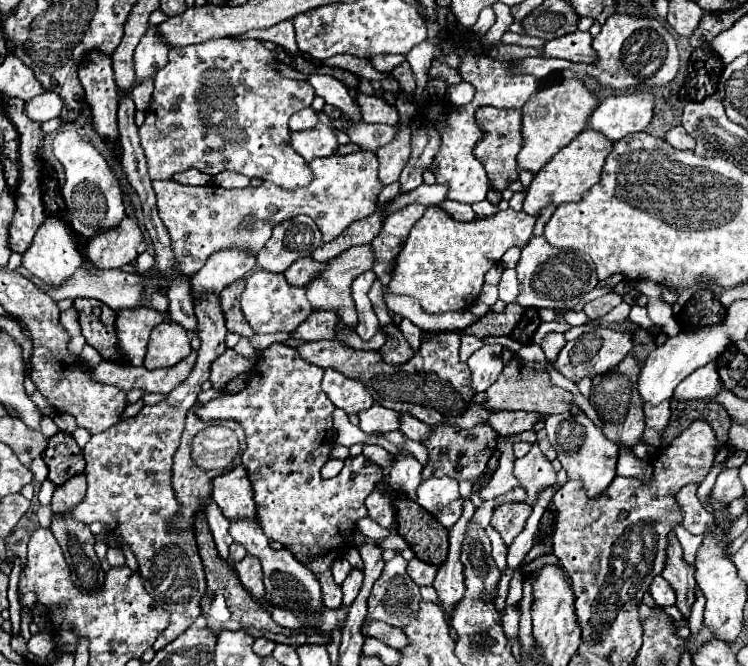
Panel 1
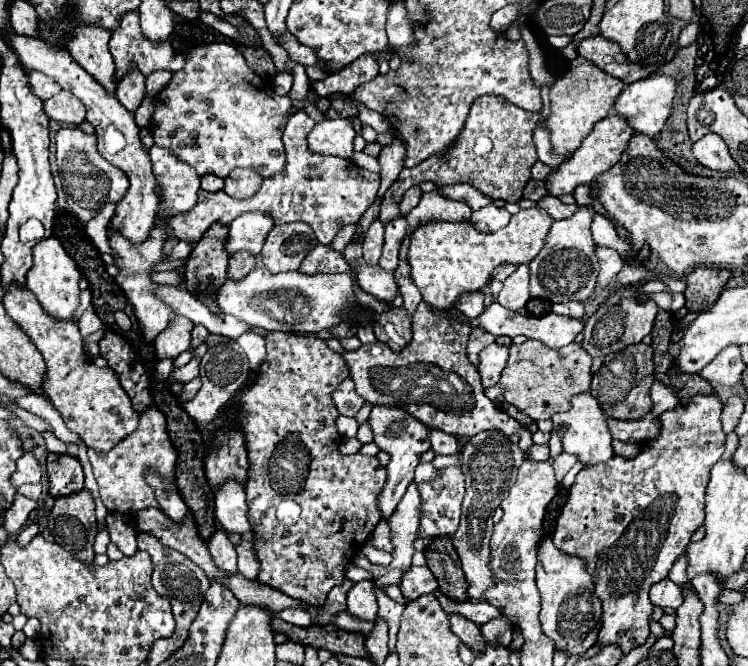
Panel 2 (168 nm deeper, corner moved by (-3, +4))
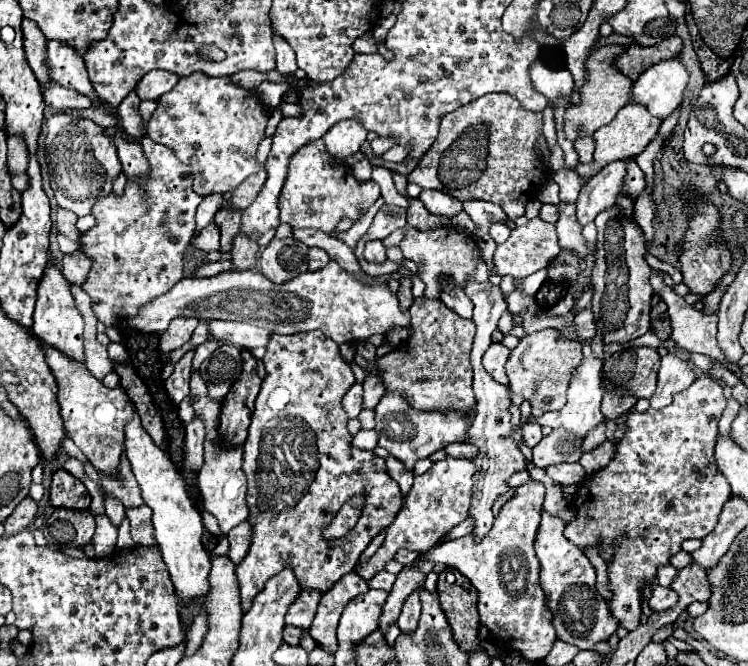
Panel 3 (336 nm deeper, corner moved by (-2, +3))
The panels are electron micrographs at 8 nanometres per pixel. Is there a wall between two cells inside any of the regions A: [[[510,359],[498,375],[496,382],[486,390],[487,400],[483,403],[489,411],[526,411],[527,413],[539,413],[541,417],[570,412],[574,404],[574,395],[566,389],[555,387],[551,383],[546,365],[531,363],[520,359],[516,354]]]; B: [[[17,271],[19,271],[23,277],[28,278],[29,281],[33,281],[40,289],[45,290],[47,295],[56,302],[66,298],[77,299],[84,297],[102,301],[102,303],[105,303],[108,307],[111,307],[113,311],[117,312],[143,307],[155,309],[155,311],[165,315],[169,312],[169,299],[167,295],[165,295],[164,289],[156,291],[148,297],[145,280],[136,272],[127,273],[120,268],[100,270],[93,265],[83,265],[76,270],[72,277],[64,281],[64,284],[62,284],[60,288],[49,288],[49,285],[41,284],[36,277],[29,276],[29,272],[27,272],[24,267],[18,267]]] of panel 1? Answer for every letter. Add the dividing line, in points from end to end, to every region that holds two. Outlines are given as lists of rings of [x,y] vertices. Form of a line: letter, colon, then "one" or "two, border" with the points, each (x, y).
A: one
B: one

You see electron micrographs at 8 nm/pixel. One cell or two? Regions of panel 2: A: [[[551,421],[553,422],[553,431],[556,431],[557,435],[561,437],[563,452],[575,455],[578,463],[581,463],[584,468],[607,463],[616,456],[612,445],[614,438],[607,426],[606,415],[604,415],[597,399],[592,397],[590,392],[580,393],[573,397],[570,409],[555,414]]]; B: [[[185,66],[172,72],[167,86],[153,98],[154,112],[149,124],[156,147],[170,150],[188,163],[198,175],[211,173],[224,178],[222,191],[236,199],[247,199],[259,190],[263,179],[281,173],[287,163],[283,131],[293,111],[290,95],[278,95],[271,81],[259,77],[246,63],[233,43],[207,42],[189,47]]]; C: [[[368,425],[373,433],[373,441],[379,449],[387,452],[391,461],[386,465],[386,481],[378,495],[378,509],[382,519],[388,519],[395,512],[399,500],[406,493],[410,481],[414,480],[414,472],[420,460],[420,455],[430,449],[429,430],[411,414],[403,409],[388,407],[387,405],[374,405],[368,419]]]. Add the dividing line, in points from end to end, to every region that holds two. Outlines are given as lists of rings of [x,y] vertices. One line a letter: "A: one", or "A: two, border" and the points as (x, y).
A: one
B: two, border (264, 177), (252, 169), (236, 167), (224, 178)
C: one

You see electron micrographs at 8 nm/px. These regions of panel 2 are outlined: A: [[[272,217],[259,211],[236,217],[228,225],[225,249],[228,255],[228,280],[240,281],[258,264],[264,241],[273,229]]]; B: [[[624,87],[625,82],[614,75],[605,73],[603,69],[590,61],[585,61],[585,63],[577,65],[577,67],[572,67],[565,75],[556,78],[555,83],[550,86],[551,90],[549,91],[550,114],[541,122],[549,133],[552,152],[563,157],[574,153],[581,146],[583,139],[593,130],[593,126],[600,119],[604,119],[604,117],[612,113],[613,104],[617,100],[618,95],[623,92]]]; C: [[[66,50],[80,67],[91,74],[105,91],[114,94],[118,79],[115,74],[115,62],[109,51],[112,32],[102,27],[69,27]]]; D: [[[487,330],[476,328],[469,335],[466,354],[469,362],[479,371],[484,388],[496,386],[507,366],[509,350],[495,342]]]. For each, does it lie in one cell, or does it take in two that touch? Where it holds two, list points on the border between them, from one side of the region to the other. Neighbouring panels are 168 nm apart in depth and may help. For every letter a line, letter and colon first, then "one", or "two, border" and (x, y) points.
A: two, border (230, 257), (236, 252), (245, 249), (257, 259)
B: one
C: one
D: two, border (494, 342), (485, 346), (478, 353), (477, 366)

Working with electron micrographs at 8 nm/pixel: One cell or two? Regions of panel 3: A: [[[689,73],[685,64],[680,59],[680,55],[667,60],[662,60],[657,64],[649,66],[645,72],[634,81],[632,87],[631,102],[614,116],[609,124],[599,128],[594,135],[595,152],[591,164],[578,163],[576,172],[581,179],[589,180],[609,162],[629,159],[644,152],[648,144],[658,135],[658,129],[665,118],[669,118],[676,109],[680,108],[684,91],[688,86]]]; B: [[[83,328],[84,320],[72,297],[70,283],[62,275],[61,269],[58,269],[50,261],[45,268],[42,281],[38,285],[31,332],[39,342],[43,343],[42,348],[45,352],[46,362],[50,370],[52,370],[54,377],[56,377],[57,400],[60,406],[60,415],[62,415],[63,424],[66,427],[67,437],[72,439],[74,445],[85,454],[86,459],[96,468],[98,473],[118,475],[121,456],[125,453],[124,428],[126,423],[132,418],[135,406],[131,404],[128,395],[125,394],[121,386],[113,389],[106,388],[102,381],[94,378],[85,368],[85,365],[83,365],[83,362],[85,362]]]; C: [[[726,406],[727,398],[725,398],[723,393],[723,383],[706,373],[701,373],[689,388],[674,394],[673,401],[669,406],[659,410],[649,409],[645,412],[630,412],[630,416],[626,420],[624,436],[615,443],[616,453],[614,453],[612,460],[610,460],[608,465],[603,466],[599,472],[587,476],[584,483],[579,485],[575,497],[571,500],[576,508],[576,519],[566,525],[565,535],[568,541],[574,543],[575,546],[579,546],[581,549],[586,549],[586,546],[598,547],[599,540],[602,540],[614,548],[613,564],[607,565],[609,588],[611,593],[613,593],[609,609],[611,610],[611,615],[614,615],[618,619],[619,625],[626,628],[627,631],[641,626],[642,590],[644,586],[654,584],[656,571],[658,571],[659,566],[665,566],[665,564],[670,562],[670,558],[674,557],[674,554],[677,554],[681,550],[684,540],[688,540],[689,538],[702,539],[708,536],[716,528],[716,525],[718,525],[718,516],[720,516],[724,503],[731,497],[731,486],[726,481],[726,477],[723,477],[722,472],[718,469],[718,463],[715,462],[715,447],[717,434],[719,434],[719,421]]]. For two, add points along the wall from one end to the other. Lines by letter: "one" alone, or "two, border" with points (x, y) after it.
A: two, border (631, 101), (641, 103), (650, 114), (662, 120)
B: two, border (43, 345), (54, 347), (68, 357), (82, 363)
C: one

